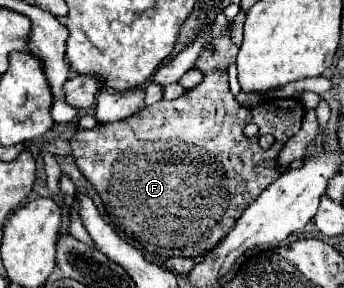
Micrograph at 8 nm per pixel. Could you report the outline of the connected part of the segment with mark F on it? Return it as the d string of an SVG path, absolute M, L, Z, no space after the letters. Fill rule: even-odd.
M229 30L221 38L207 40L205 44L213 44L215 52L209 52L205 48L199 62L195 64L195 68L201 68L205 74L205 80L199 86L187 90L177 100L161 100L157 104L151 104L141 114L135 114L127 120L97 124L91 130L79 128L71 138L75 162L83 172L83 176L99 192L111 222L121 230L125 230L127 236L133 236L133 240L145 246L149 252L155 252L165 258L203 256L205 252L213 250L213 246L217 246L223 236L231 232L241 212L271 182L275 182L281 176L279 152L283 148L283 138L287 142L291 134L299 132L299 126L305 114L305 108L297 98L263 102L255 106L255 110L249 106L241 106L233 98L227 84L227 66L235 62L235 56L237 56L237 46L233 46L229 38ZM249 122L257 124L261 134L275 136L275 144L269 150L263 150L257 144L257 136L247 138L243 134L243 126L247 126Z

